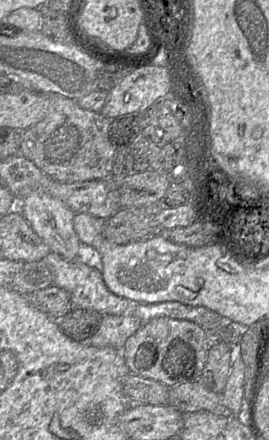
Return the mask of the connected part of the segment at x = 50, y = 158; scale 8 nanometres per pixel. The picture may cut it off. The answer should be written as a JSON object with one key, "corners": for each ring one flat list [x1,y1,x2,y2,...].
{"corners":[[61,95,46,96,48,113,41,122,22,132,19,154,59,182,73,183,111,177,116,153,109,136,111,120,100,112,83,109,73,99]]}

